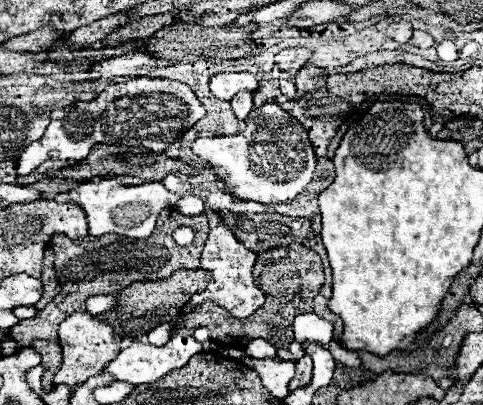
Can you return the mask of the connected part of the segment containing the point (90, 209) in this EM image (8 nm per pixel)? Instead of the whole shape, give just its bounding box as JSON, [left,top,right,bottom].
[67,178,179,238]

